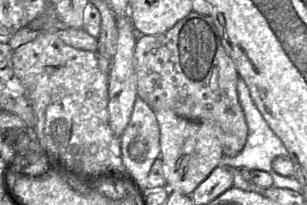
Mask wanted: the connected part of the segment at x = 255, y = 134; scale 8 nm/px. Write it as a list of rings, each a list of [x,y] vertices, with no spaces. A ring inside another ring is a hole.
[[[240,76],[237,93],[248,128],[247,140],[238,154],[223,155],[221,164],[238,169],[274,171],[272,160],[279,155],[289,156],[288,150],[263,118],[251,98],[247,84]]]

